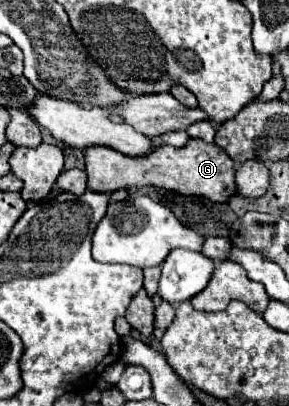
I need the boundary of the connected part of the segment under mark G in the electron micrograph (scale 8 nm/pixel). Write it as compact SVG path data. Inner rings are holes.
M190 140L184 148L160 144L158 150L148 154L148 158L128 158L106 146L92 146L86 148L84 158L88 188L92 188L94 192L114 192L130 186L158 186L186 196L206 196L212 202L226 202L228 196L236 194L232 158L224 150L220 150L220 146L200 140Z

